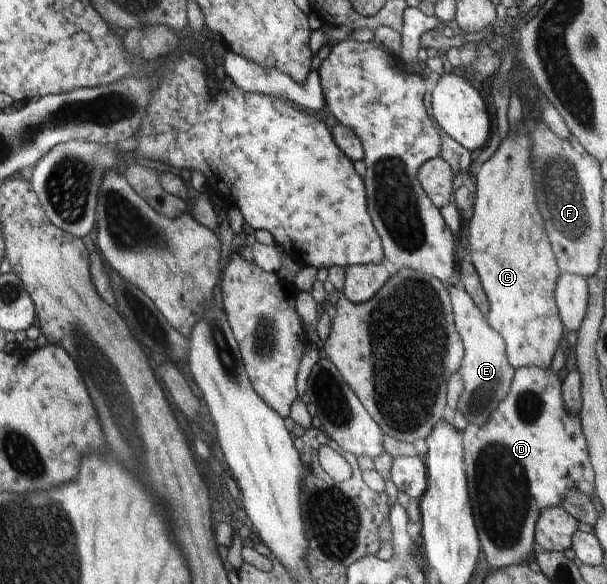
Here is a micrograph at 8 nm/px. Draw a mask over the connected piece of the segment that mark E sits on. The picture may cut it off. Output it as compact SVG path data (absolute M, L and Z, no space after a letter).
M448 288L453 304L455 327L463 340L465 355L460 365L464 392L459 396L456 410L460 410L470 425L484 424L498 404L508 396L515 368L509 363L505 342L489 324L465 290Z

